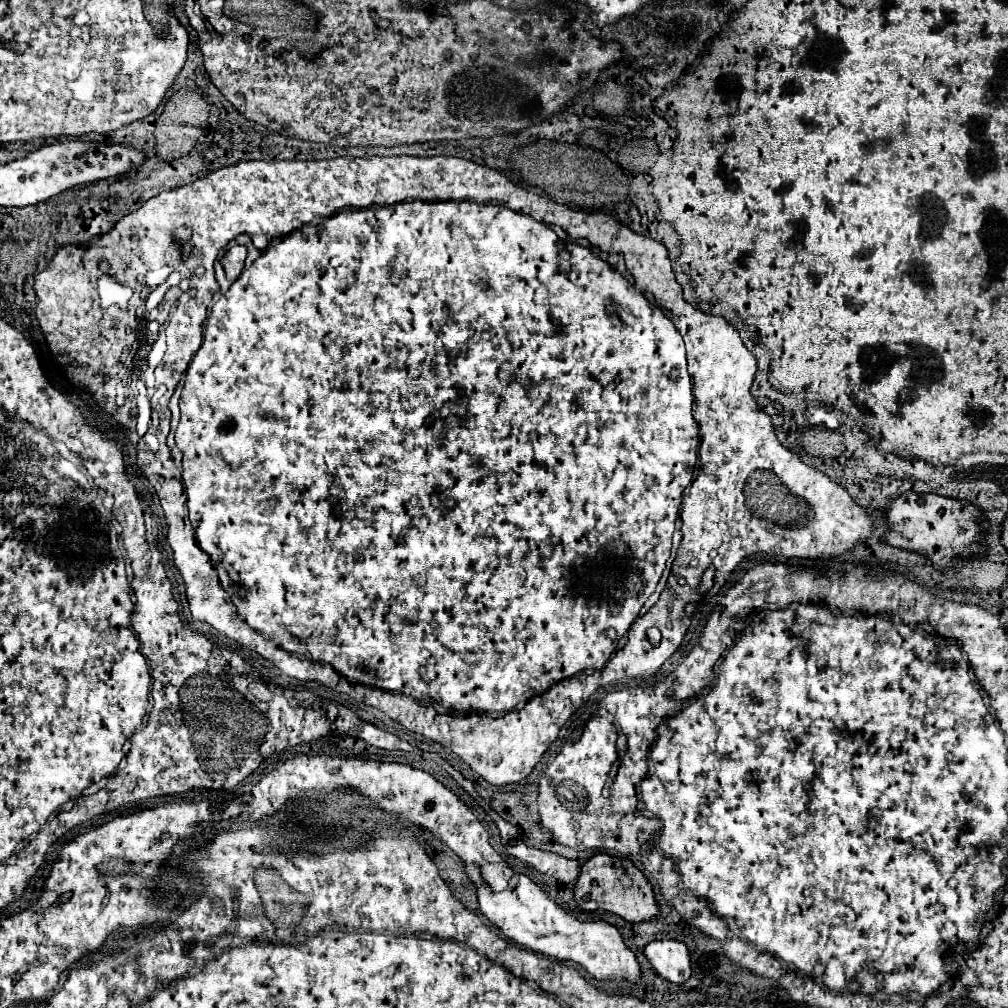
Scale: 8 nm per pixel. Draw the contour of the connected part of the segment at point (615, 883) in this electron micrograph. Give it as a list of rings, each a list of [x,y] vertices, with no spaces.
[[[593,854],[583,864],[581,874],[573,888],[573,896],[583,910],[607,910],[619,914],[629,922],[643,922],[657,914],[657,904],[653,898],[651,884],[641,874],[641,870],[635,868],[629,860],[615,858],[609,854]]]

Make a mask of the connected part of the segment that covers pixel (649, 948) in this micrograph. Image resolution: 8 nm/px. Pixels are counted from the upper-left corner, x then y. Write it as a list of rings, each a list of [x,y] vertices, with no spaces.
[[[655,940],[645,946],[645,956],[651,962],[653,970],[673,982],[683,984],[691,976],[691,960],[689,950],[679,940]]]

